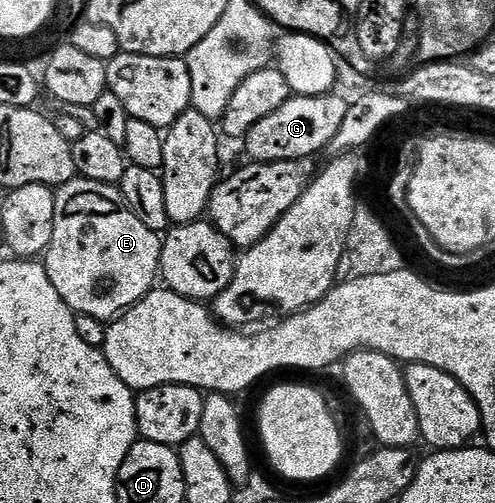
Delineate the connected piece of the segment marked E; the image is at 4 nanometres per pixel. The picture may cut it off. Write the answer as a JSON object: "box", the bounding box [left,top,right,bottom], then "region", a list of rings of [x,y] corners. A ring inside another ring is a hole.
{"box":[42,178,161,321],"region":[[[74,178],[69,183],[61,183],[55,188],[56,204],[54,205],[54,233],[50,237],[50,245],[48,250],[42,256],[42,262],[46,273],[50,277],[50,281],[54,284],[54,289],[58,289],[58,297],[62,297],[62,301],[66,301],[66,305],[76,315],[89,315],[90,317],[98,317],[105,321],[111,321],[117,315],[124,314],[128,308],[132,307],[140,299],[145,299],[149,291],[157,286],[158,276],[160,274],[160,245],[161,236],[155,231],[146,229],[146,225],[142,225],[142,221],[138,221],[138,217],[134,217],[134,213],[124,203],[124,198],[120,195],[119,186],[110,183],[99,183],[98,181],[90,181],[89,179]]]}

